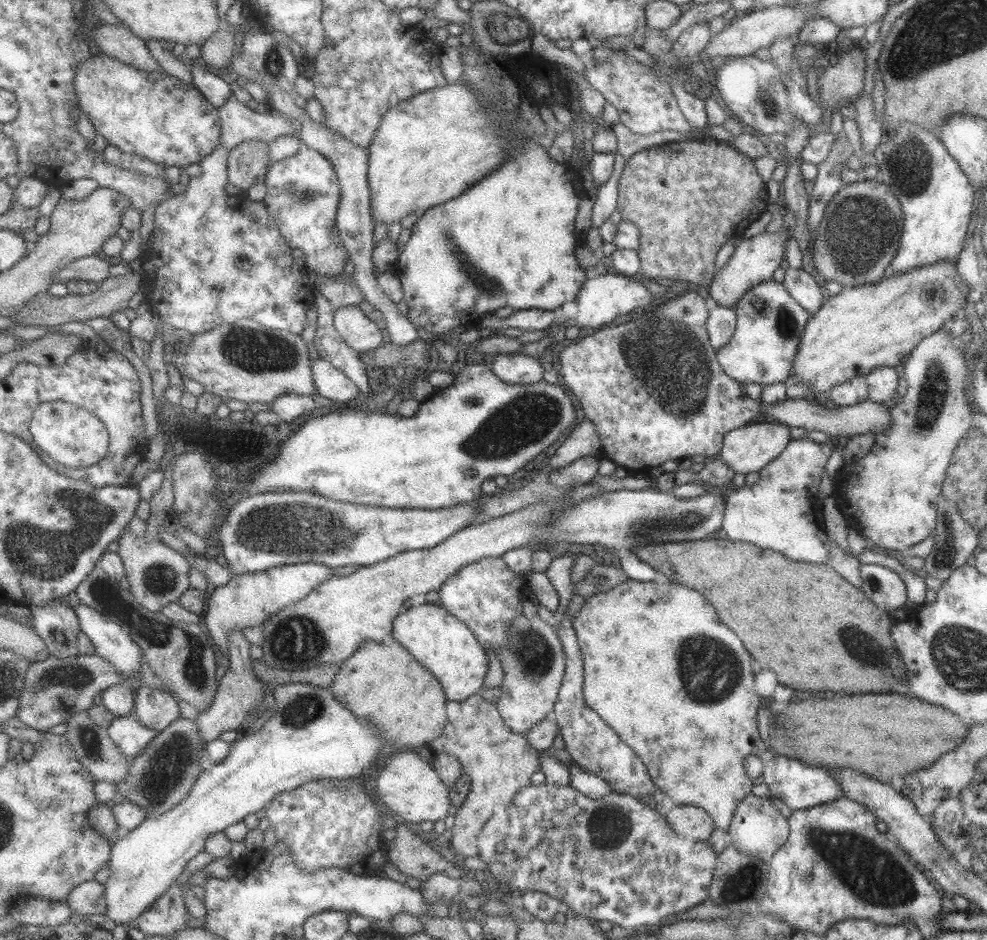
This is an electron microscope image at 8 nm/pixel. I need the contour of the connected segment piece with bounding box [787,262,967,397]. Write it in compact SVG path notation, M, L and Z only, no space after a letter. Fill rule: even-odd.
M939 262L926 267L915 267L904 273L889 272L880 281L842 288L835 296L822 301L817 313L807 322L799 338L799 346L791 364L787 382L802 382L809 387L808 397L828 392L855 376L865 376L873 368L897 366L925 336L934 334L950 318L955 318L958 308L965 308L966 294L959 289L961 277L954 264Z

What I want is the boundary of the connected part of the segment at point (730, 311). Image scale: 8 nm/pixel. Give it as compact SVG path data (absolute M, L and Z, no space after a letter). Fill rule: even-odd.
M717 305L713 310L708 310L706 331L709 344L717 350L731 338L736 328L736 313L734 308L725 308Z

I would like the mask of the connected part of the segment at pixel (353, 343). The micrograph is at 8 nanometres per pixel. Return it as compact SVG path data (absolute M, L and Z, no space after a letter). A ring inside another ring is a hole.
M360 306L337 309L335 327L347 344L360 353L377 350L384 345L381 328L365 315Z

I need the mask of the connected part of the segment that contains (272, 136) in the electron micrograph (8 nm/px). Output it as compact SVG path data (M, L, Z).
M234 95L221 106L219 115L222 120L222 142L229 151L241 142L261 140L270 143L281 136L298 135L287 115L260 114L252 109L252 105L239 102Z

